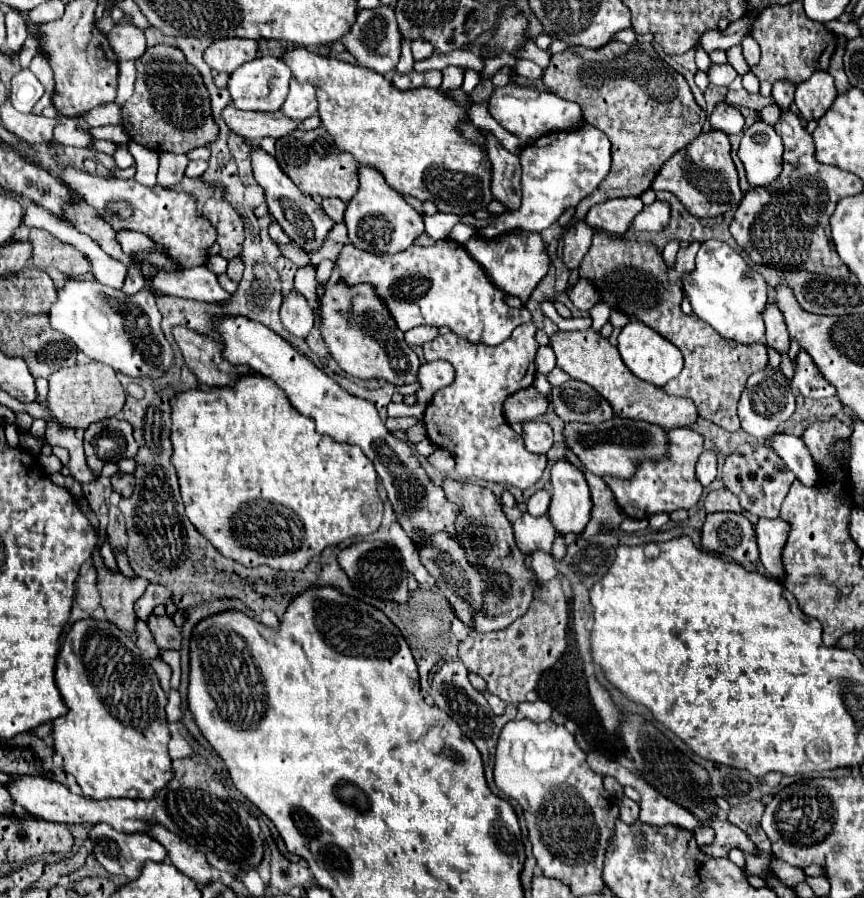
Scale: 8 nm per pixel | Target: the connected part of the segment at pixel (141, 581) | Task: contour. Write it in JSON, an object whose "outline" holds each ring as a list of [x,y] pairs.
{"outline":[[[99,548],[93,550],[91,562],[97,570],[97,590],[101,594],[101,606],[109,622],[129,636],[135,636],[135,610],[133,604],[145,592],[145,578],[127,578],[123,572],[113,572],[105,566]]]}

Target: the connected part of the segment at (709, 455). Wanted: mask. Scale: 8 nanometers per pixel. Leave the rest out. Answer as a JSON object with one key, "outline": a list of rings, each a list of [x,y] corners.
{"outline":[[[705,450],[697,462],[697,480],[703,486],[709,486],[715,480],[715,476],[717,476],[717,452]]]}

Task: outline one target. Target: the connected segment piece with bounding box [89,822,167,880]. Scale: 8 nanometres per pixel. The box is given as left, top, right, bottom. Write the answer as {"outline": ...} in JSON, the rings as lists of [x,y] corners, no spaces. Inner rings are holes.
{"outline":[[[93,824],[91,830],[89,830],[89,838],[93,842],[93,856],[95,860],[109,872],[109,874],[123,874],[127,876],[129,880],[135,880],[141,870],[143,870],[143,864],[147,860],[153,860],[153,862],[163,862],[165,856],[167,856],[167,850],[157,842],[153,840],[149,834],[145,832],[135,832],[135,834],[123,834],[123,832],[117,832],[113,830],[109,824]]]}

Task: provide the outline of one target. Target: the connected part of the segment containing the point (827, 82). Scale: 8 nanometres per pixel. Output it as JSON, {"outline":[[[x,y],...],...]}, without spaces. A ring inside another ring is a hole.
{"outline":[[[825,70],[815,72],[807,82],[801,82],[795,90],[795,104],[805,120],[821,118],[835,98],[837,88],[833,84],[833,76]]]}

